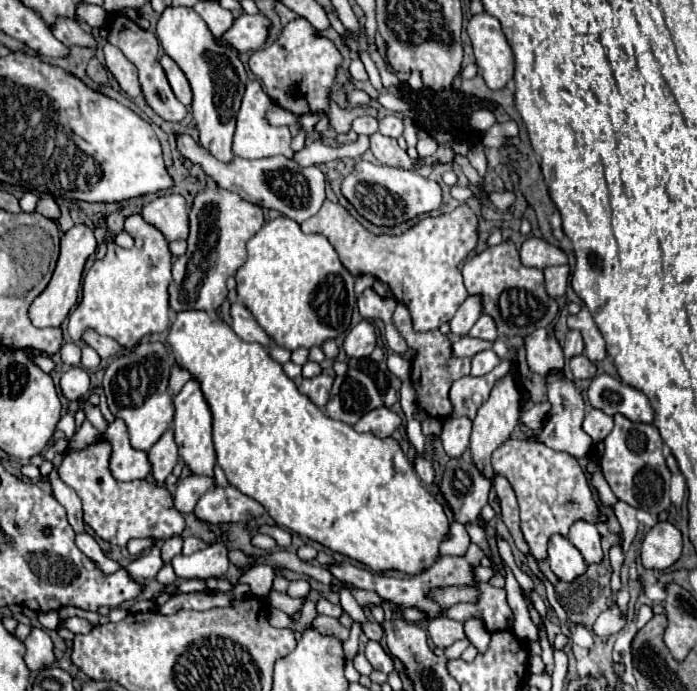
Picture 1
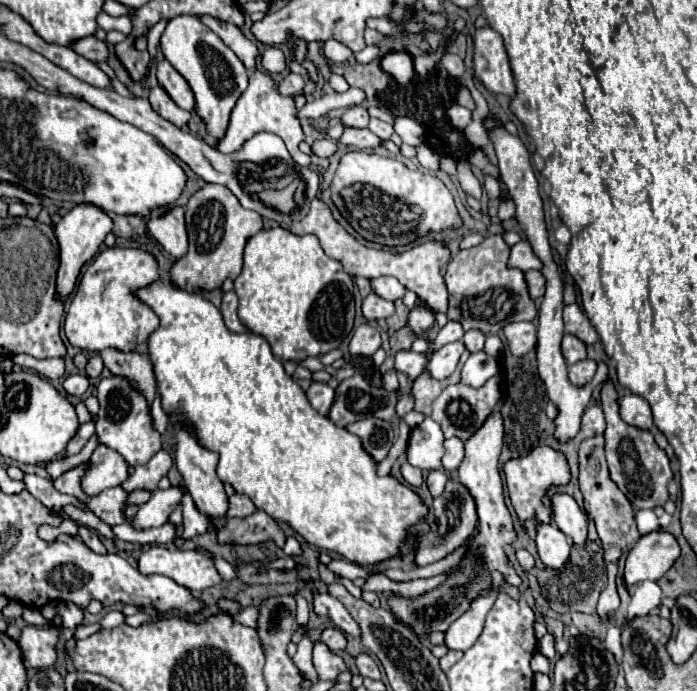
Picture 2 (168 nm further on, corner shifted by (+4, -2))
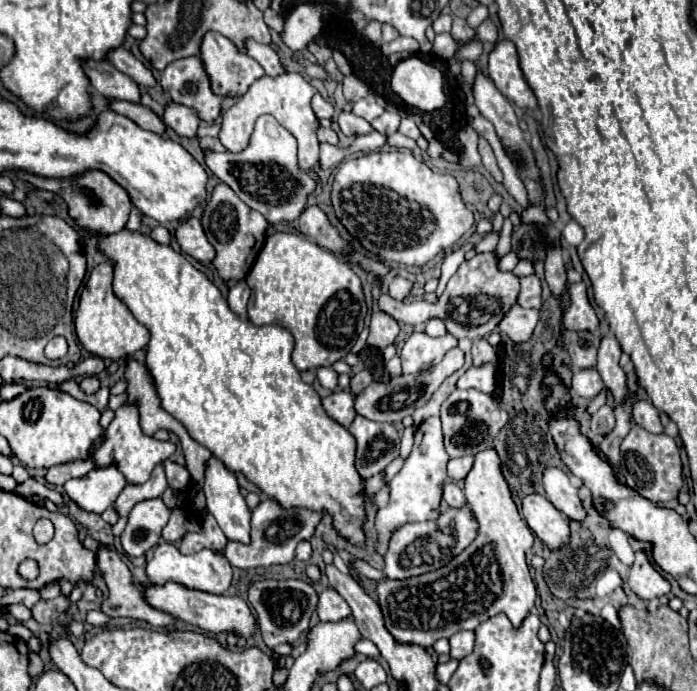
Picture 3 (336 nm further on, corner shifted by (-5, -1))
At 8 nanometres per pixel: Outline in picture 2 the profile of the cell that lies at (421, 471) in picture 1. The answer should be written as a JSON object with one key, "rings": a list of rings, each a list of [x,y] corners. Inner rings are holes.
{"rings":[[[431,470],[431,472],[427,474],[427,478],[425,478],[425,484],[429,486],[429,492],[431,492],[433,496],[439,496],[439,494],[443,492],[445,482],[447,482],[447,476],[445,476],[445,472],[441,472],[441,470]]]}

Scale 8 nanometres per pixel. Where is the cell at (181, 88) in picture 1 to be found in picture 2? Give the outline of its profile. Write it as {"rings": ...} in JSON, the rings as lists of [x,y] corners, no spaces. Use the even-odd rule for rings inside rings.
{"rings":[[[167,60],[157,62],[157,80],[167,90],[167,94],[173,98],[173,102],[177,106],[181,106],[183,110],[189,110],[189,112],[193,110],[195,98],[193,98],[193,92],[189,88],[187,80]]]}

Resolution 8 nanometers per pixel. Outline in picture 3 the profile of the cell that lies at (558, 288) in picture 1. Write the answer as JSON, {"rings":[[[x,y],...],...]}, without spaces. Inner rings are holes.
{"rings":[[[536,275],[520,279],[520,293],[518,293],[516,303],[520,307],[540,309],[540,305],[542,305],[542,285],[540,285],[540,279]]]}

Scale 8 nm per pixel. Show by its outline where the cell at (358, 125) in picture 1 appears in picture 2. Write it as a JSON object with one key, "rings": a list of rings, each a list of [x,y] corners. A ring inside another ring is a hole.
{"rings":[[[353,106],[353,108],[345,110],[345,114],[341,116],[341,122],[347,128],[367,128],[369,114],[367,114],[367,110],[363,106]]]}

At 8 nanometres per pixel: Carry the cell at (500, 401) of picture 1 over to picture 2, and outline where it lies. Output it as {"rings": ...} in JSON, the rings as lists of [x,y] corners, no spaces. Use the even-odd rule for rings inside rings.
{"rings":[[[493,410],[489,414],[489,418],[477,428],[477,432],[465,442],[465,458],[459,466],[459,480],[461,484],[465,484],[471,492],[471,496],[475,498],[477,504],[477,516],[479,516],[479,524],[477,524],[477,536],[471,540],[469,544],[469,552],[467,556],[461,560],[461,568],[463,572],[459,574],[451,574],[439,588],[417,596],[417,598],[403,598],[399,594],[391,594],[389,596],[389,606],[395,614],[397,620],[401,620],[405,626],[409,626],[415,634],[431,634],[431,632],[445,632],[453,620],[457,620],[467,608],[469,602],[475,600],[481,592],[485,592],[487,588],[491,588],[491,572],[497,570],[503,580],[507,584],[519,586],[521,578],[515,574],[513,566],[509,564],[503,546],[511,544],[515,540],[515,530],[513,530],[513,520],[511,514],[505,506],[503,500],[503,484],[501,484],[501,476],[499,476],[499,454],[503,448],[503,436],[505,436],[505,426],[503,426],[503,414],[499,410]]]}

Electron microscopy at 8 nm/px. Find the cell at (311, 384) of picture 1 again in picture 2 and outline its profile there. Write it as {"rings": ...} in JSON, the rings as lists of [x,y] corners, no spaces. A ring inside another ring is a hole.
{"rings":[[[311,382],[309,390],[307,390],[307,400],[319,414],[323,414],[323,416],[329,414],[333,398],[335,398],[335,392],[331,386],[327,386],[325,382]]]}

